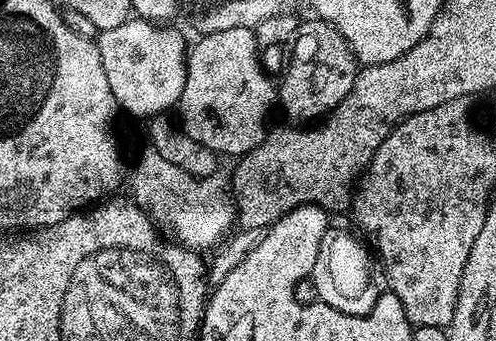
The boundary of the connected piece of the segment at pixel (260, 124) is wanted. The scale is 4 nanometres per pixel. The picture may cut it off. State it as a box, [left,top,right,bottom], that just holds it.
[177,29,277,158]

